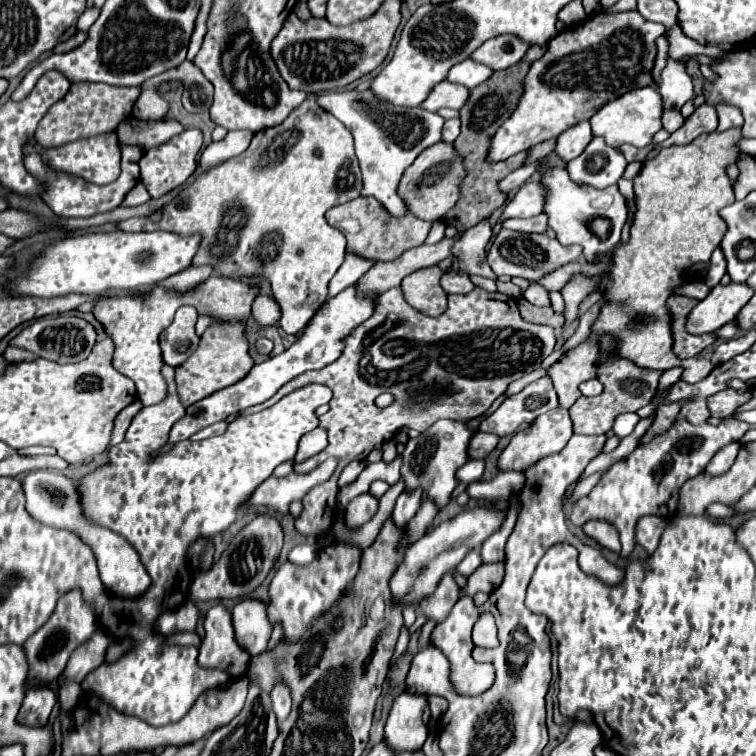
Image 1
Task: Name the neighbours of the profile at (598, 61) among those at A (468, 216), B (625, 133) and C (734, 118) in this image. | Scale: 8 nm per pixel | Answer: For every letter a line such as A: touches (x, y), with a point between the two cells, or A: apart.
A: touches (503, 121)
B: touches (619, 96)
C: apart

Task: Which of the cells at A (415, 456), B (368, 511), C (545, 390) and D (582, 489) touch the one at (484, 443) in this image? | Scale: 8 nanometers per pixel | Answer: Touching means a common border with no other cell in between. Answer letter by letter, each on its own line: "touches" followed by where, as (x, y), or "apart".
A: touches (467, 446)
B: apart
C: touches (489, 432)
D: apart

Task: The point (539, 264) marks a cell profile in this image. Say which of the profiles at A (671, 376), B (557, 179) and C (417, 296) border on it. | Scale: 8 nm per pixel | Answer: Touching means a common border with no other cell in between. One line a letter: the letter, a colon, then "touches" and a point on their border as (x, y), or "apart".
A: apart
B: touches (571, 244)
C: apart

